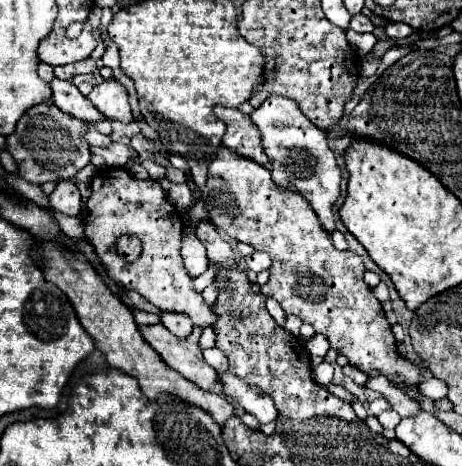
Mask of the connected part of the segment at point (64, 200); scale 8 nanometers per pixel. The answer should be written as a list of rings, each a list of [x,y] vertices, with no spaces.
[[[61,181],[57,189],[49,195],[49,201],[57,211],[65,215],[79,215],[81,211],[81,195],[73,181]]]

